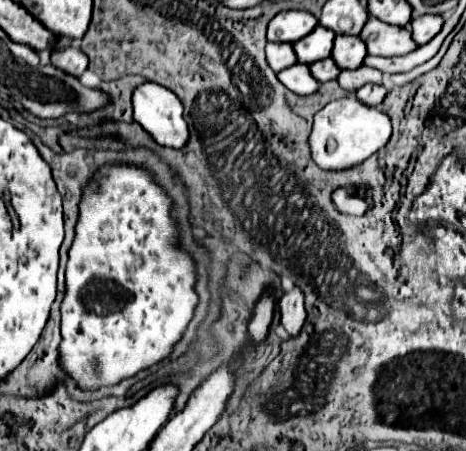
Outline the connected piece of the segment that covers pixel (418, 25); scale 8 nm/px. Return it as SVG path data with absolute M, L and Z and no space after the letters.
M421 15L417 19L413 19L413 31L415 31L415 39L419 45L429 43L443 27L443 17L441 15Z

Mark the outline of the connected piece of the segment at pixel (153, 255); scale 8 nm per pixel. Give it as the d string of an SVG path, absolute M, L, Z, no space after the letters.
M127 165L103 167L103 171L99 171L99 175L95 177L95 183L91 183L91 187L87 187L87 195L83 195L83 203L79 205L77 235L75 235L73 247L69 251L69 263L67 263L67 277L65 277L67 293L65 293L65 299L61 305L63 341L59 345L61 367L79 383L81 389L97 389L103 385L113 385L113 383L119 383L121 379L133 377L141 369L147 369L147 367L159 363L161 359L165 359L171 353L173 345L181 339L183 331L187 329L187 325L193 317L193 311L197 305L197 293L193 289L193 285L195 285L193 265L189 263L189 257L185 253L181 253L177 247L177 227L169 215L169 209L171 209L171 199L161 191L161 187L157 183L153 183L151 175L145 169L127 167Z

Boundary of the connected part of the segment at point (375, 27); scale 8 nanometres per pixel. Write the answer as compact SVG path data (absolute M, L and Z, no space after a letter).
M375 17L367 21L359 35L367 43L369 55L383 55L383 57L393 57L393 55L407 55L415 51L419 45L415 43L411 35L411 27L395 27L389 23L383 23Z

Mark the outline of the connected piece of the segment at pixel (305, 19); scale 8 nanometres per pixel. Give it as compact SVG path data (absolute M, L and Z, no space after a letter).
M283 11L271 19L267 39L295 43L309 35L315 29L315 25L317 19L307 11Z

